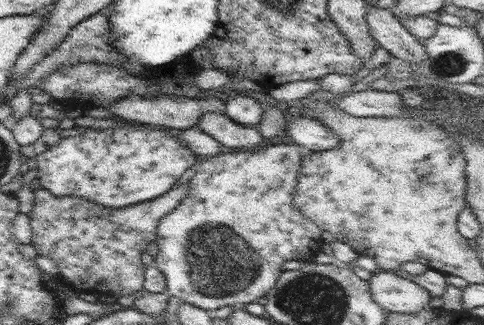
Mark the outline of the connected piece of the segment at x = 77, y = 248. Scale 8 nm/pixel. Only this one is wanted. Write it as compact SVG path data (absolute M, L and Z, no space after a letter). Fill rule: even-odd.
M189 182L181 184L180 186L175 183L175 185L167 191L167 193L158 196L157 198L143 201L143 204L135 204L135 206L131 205L125 208L105 208L105 206L95 204L95 202L81 198L81 196L53 196L47 188L40 187L34 191L34 205L32 210L28 213L30 225L33 229L33 246L37 250L38 254L45 255L57 263L57 277L60 284L67 284L82 295L89 291L97 295L111 295L116 298L119 296L127 296L128 294L139 296L141 290L144 289L144 274L146 270L146 266L141 261L141 255L146 251L148 244L154 242L157 238L157 225L159 225L159 220L179 206L179 203L183 200L183 198L185 198L187 190L189 190Z

